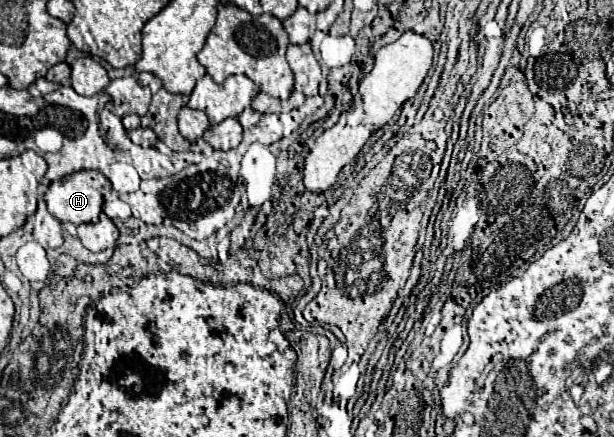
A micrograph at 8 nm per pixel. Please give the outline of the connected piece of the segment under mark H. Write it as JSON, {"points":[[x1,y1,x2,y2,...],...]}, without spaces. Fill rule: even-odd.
{"points":[[94,170,74,172,54,180,44,194,46,206,60,222,72,222,76,226,82,222,98,222,104,182,104,174]]}

